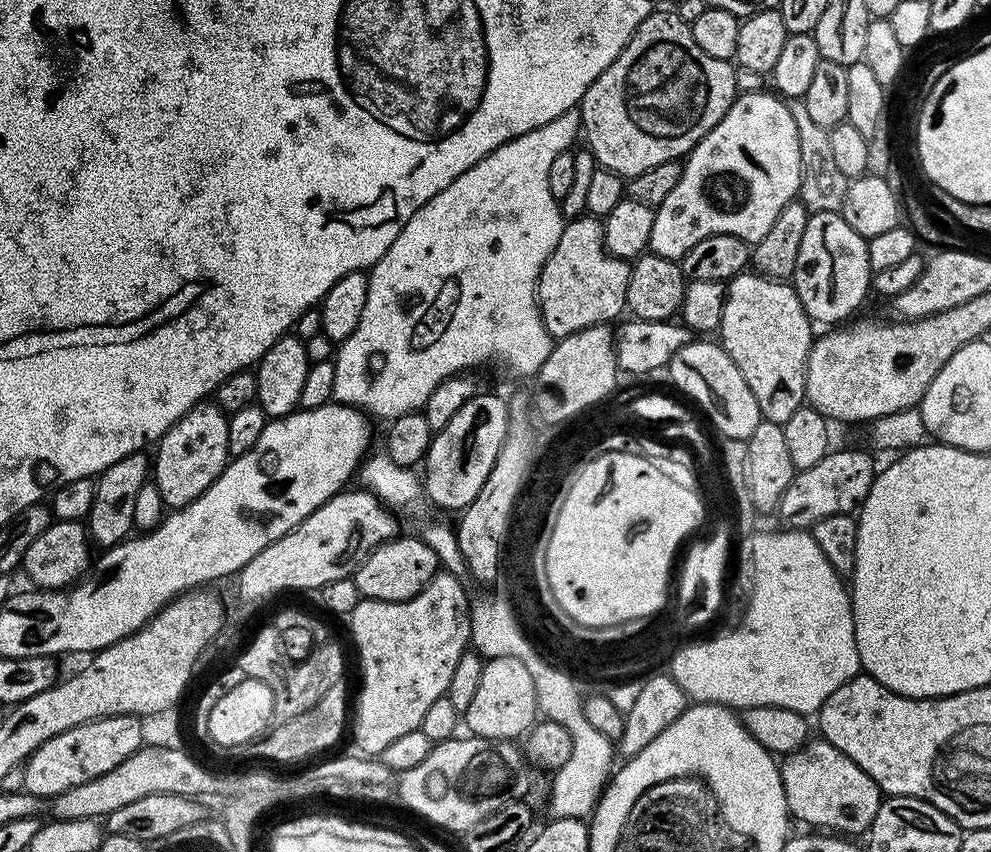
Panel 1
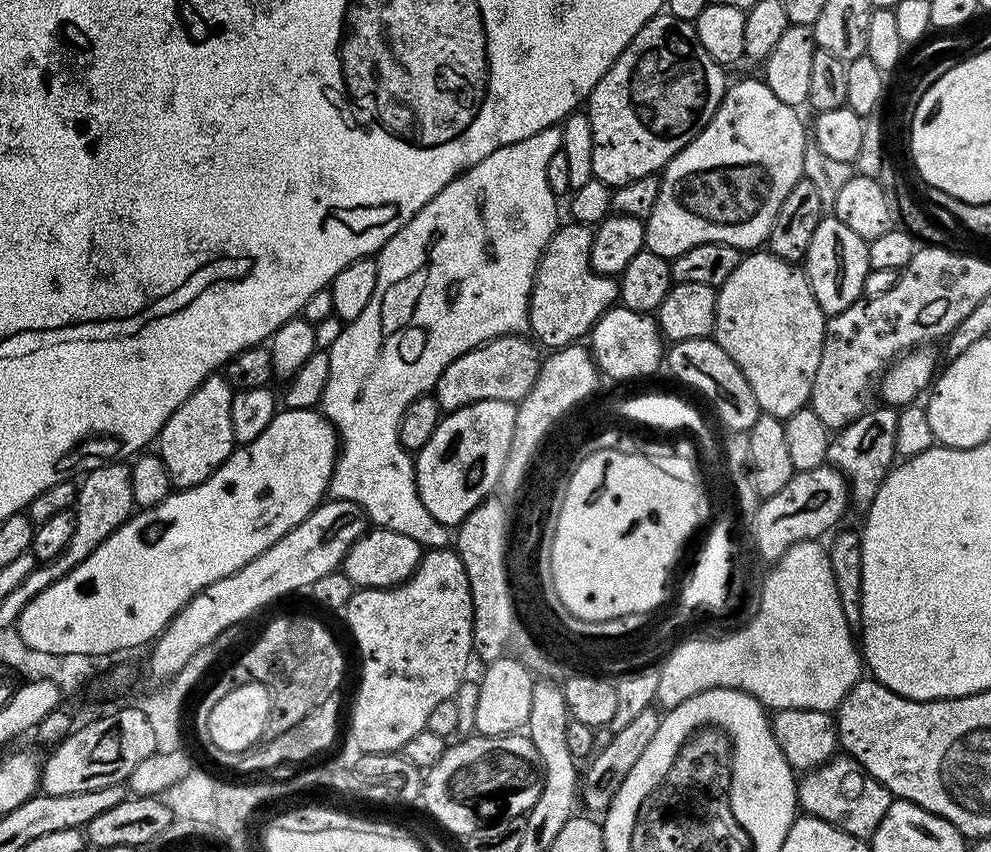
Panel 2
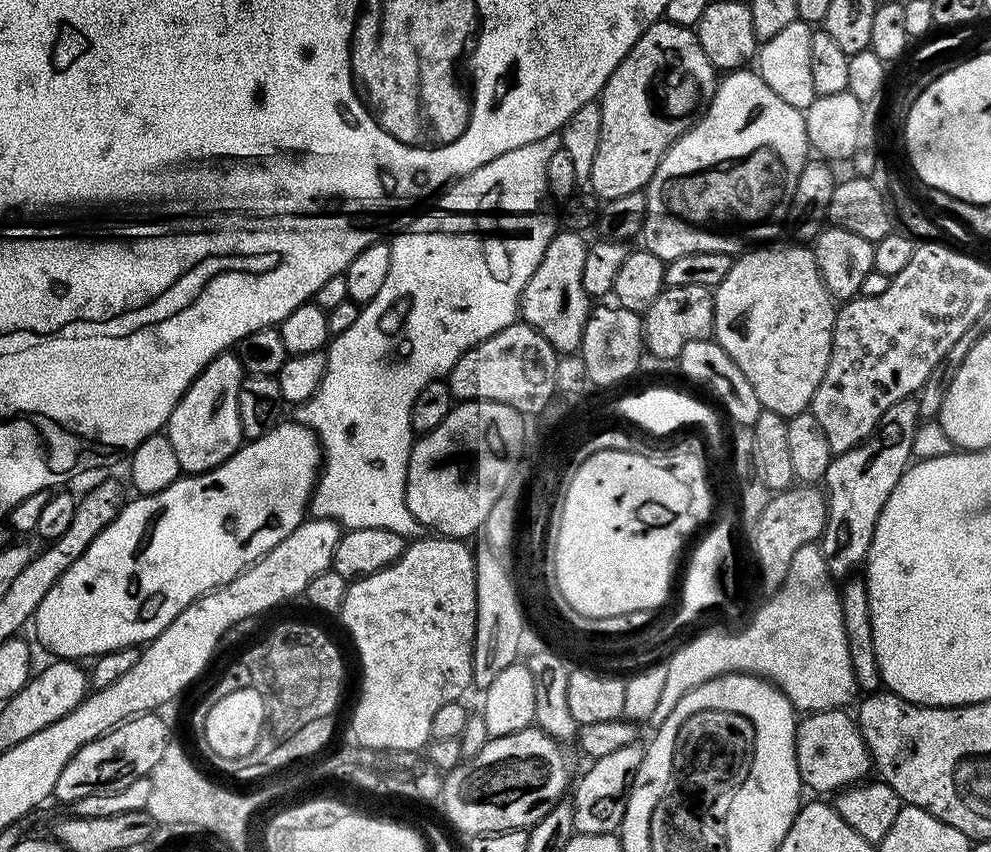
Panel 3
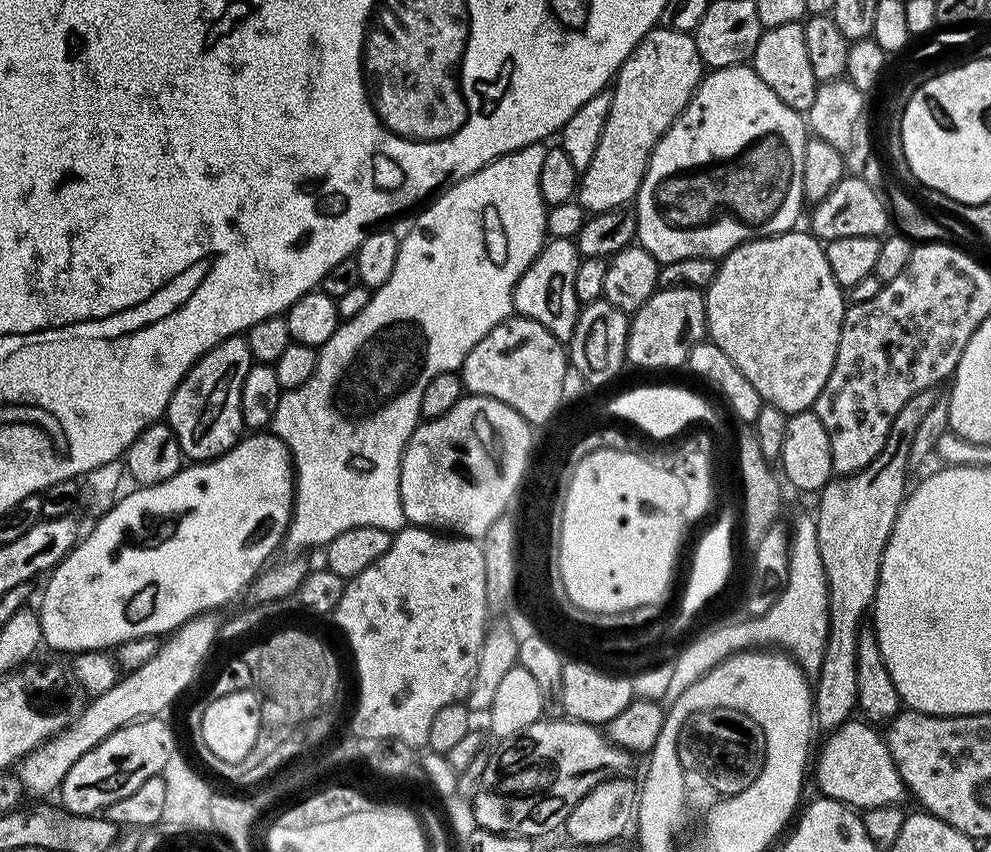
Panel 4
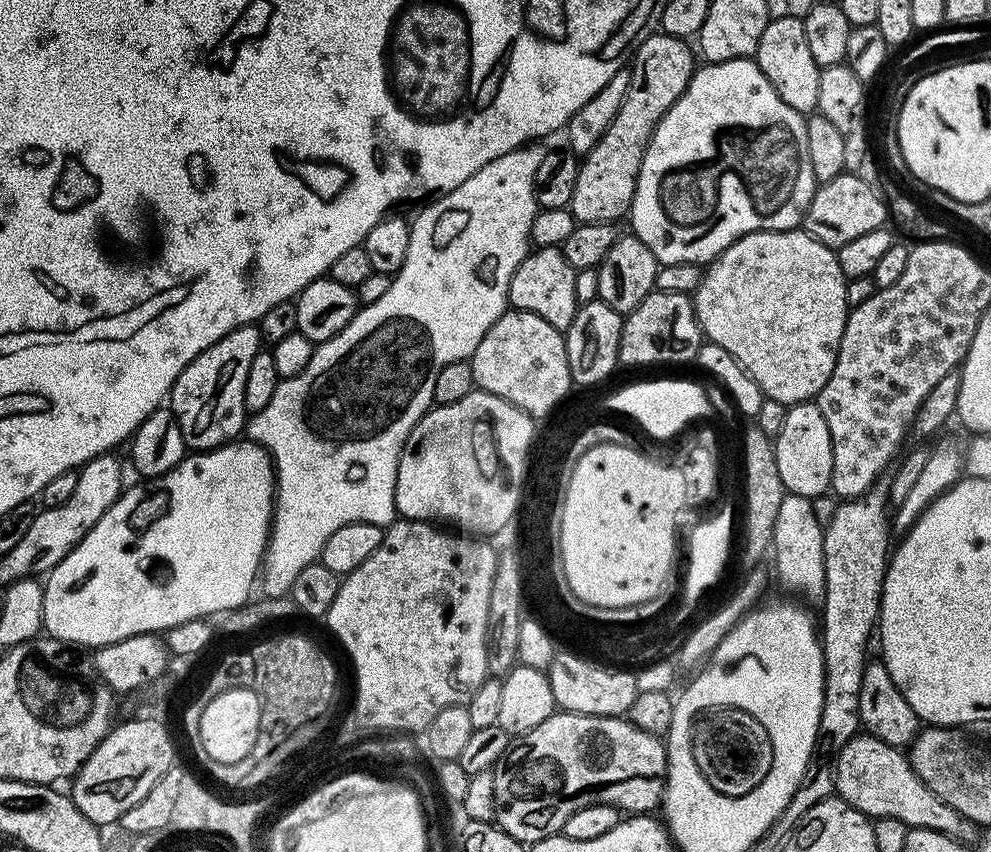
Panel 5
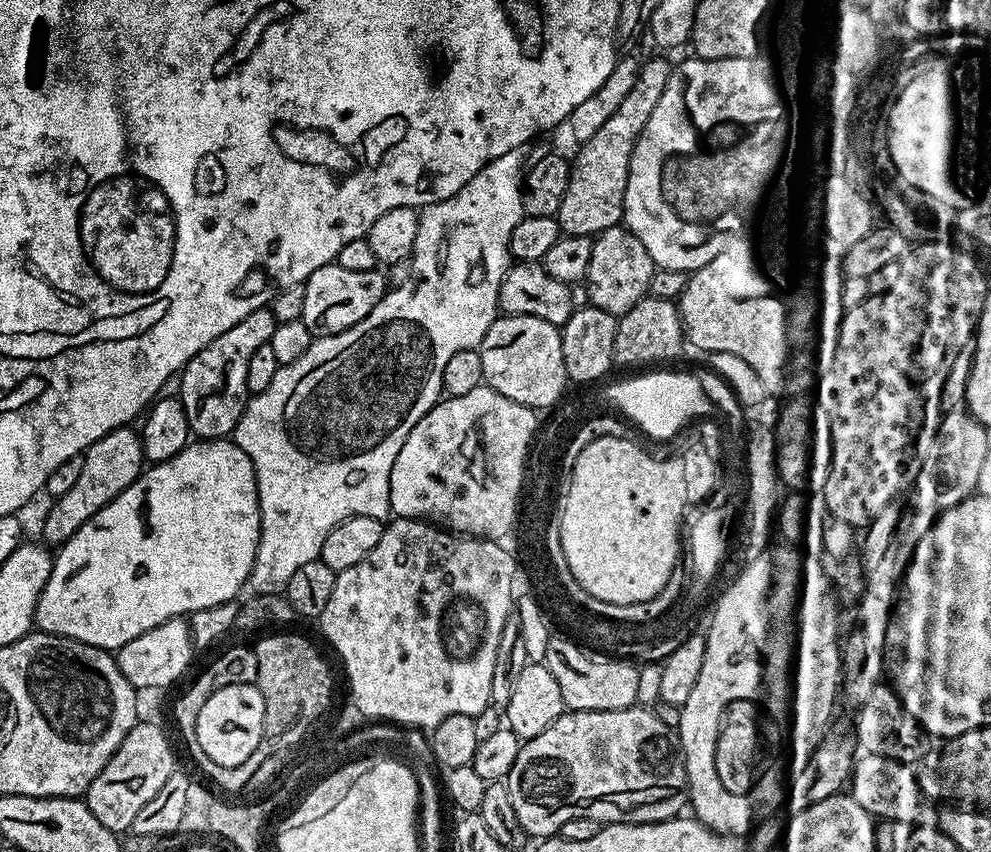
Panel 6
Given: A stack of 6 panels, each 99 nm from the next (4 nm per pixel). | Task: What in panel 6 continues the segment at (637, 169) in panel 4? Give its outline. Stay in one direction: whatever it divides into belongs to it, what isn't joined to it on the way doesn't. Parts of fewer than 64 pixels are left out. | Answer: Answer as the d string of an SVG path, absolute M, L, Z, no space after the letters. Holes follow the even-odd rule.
M645 59L640 66L638 82L634 82L622 106L614 110L612 117L599 128L594 138L575 149L576 157L573 155L570 160L570 186L566 186L566 198L562 198L562 206L558 206L555 215L563 235L595 238L623 221L630 158L646 122L650 122L650 114L654 114L654 106L658 106L658 98L662 98L662 90L666 90L672 70L673 65L664 60Z

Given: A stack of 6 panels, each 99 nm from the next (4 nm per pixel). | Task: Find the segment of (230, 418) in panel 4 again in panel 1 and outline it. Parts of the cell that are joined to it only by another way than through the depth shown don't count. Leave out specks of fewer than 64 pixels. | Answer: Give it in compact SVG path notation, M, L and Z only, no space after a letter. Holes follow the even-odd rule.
M201 402L160 437L154 448L154 483L158 494L162 494L165 509L185 508L223 474L230 459L226 446L227 425L228 416L216 403Z

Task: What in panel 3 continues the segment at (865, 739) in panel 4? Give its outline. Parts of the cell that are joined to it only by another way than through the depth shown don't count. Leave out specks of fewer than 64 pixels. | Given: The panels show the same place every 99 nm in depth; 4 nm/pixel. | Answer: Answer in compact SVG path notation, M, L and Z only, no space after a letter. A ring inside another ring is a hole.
M831 708L805 715L796 726L796 757L800 783L805 789L835 794L841 788L859 784L873 771L872 756L860 728L847 711Z

